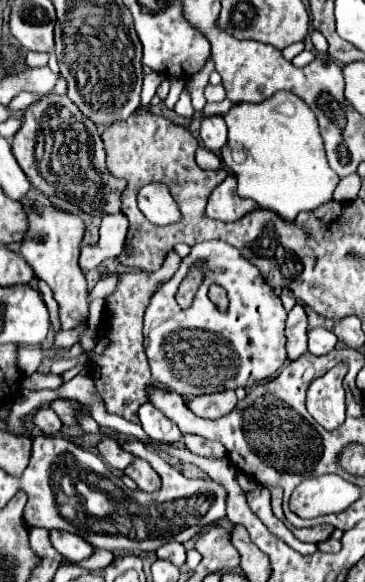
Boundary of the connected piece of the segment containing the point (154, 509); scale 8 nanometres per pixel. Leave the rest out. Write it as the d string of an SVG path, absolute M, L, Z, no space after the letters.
M32 437L32 457L20 477L22 491L28 495L24 521L28 527L70 531L100 549L156 551L168 541L184 543L198 535L202 527L226 515L224 487L212 479L190 479L160 459L142 443L128 443L132 455L152 463L160 471L162 487L154 493L132 491L128 487L106 487L106 477L92 475L90 469L74 469L74 457L58 457L56 441Z

